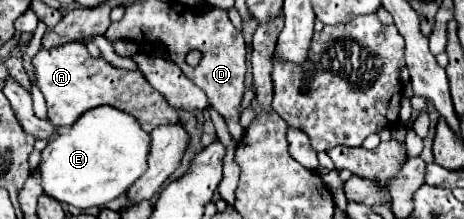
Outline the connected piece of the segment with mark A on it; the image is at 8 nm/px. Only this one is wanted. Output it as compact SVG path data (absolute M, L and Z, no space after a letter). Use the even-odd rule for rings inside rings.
M70 42L58 48L42 48L34 58L34 78L36 86L46 98L50 110L50 122L54 126L72 126L78 116L90 108L110 104L114 108L124 108L136 116L146 132L152 132L160 124L180 122L176 110L166 102L166 98L156 92L144 78L140 70L128 72L110 66L102 58L92 58L82 42Z

